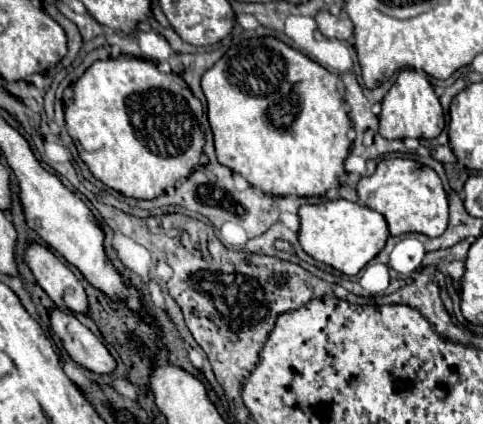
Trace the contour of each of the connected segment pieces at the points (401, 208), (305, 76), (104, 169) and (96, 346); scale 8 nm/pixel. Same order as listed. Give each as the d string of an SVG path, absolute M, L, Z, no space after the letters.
M411 158L381 160L373 176L359 180L357 194L361 204L367 204L371 210L377 210L379 214L385 216L391 236L419 232L435 238L447 230L449 206L447 206L447 194L443 190L441 178L433 168L417 160Z
M251 38L251 40L243 40L235 46L231 46L221 60L211 66L201 80L201 88L205 92L207 98L207 116L209 116L209 124L213 130L213 138L215 138L215 150L217 150L217 160L231 168L233 172L241 174L251 186L261 188L265 194L273 194L273 196L291 196L297 194L297 198L319 198L325 196L325 192L329 188L337 188L341 182L341 176L345 176L345 158L349 156L349 148L351 148L351 140L347 138L349 132L349 116L343 110L343 92L345 86L341 82L341 78L329 70L325 70L323 66L319 66L317 62L309 60L307 56L303 56L301 52L293 50L291 46L275 40L275 38Z
M133 56L95 62L73 84L73 102L65 106L67 132L73 142L79 144L79 158L97 180L135 200L153 200L179 178L187 178L193 172L205 146L205 136L199 122L201 116L201 102L177 74L163 74L153 62Z
M49 308L49 320L67 354L83 368L97 374L109 374L115 368L115 360L111 358L105 344L73 314L67 314L59 308Z

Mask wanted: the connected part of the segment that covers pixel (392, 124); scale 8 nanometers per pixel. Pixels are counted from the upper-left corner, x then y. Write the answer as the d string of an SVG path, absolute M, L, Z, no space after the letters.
M401 70L395 84L383 98L383 110L379 114L379 134L385 138L437 138L445 128L443 108L433 92L431 82L415 70Z

